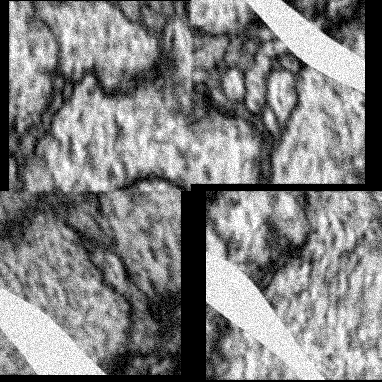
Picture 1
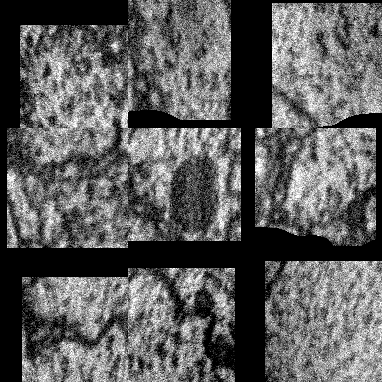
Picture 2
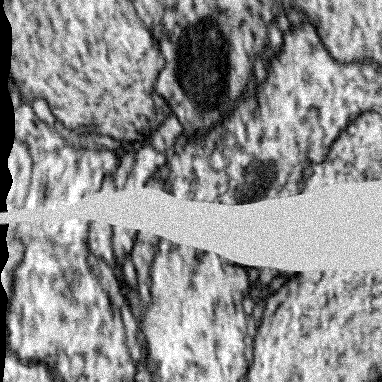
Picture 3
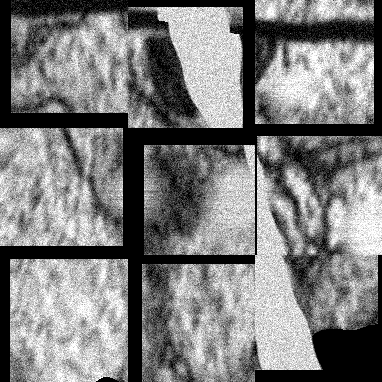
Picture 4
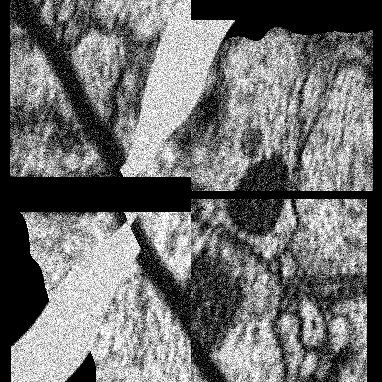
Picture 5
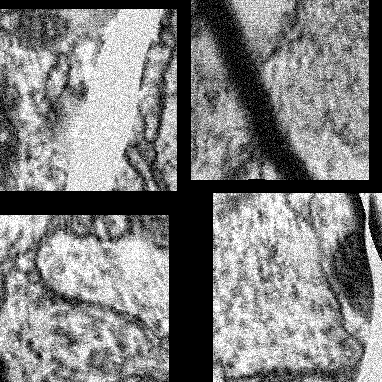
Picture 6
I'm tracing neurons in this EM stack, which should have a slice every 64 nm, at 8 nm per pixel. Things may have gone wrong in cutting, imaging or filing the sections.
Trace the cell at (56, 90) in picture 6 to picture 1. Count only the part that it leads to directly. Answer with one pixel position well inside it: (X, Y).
(233, 84)

